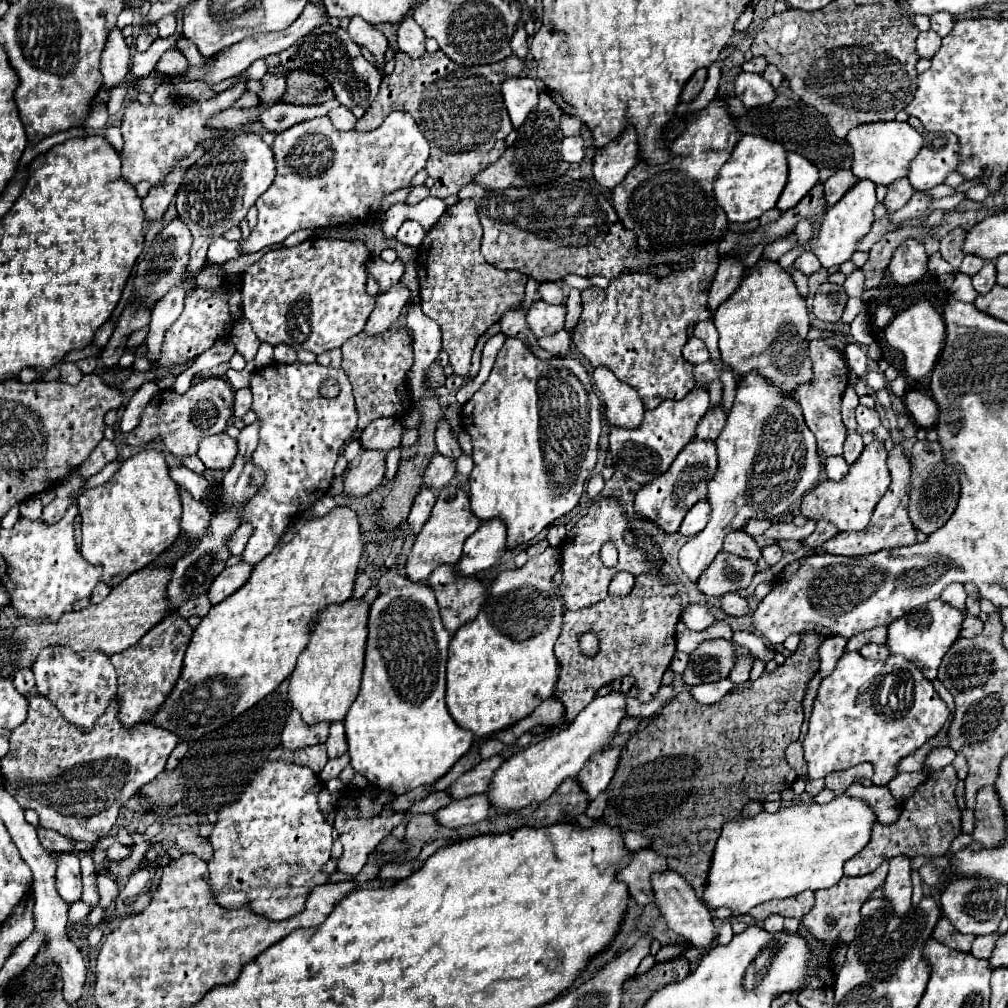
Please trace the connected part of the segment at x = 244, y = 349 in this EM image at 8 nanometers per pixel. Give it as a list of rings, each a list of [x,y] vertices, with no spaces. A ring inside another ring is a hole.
[[[241,317],[235,325],[233,325],[233,331],[231,331],[231,341],[235,345],[235,351],[239,355],[245,357],[245,361],[253,361],[255,359],[255,353],[261,345],[261,341],[257,339],[257,335],[253,333],[251,325],[247,323],[245,317]]]

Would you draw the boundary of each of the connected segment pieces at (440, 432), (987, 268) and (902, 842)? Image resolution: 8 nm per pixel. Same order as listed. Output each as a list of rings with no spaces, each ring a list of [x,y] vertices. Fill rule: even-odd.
[[[441,421],[439,427],[437,427],[437,431],[435,431],[437,451],[439,451],[441,455],[447,455],[449,459],[459,459],[459,455],[461,455],[461,447],[459,447],[457,439],[455,439],[449,431],[451,431],[449,425],[447,425],[445,421]]]
[[[985,261],[983,269],[977,275],[973,275],[973,287],[975,287],[977,293],[987,293],[995,285],[995,279],[997,279],[995,263],[993,261]]]
[[[951,765],[931,773],[927,781],[921,783],[915,789],[915,793],[901,803],[901,815],[895,823],[891,825],[883,825],[881,821],[873,823],[871,841],[867,843],[867,847],[863,847],[863,851],[859,851],[859,855],[855,855],[851,861],[845,863],[843,867],[845,875],[853,875],[853,877],[867,875],[875,871],[885,859],[893,859],[897,855],[905,855],[905,857],[947,855],[953,839],[961,833],[959,807],[953,795],[955,785],[957,785],[957,775]]]

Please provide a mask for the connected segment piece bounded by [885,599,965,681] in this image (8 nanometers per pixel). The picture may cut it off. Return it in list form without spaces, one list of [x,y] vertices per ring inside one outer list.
[[[935,599],[931,603],[925,603],[923,607],[917,607],[915,611],[909,611],[907,615],[895,619],[893,623],[889,623],[885,647],[889,649],[889,653],[901,655],[907,661],[915,663],[919,669],[923,669],[923,675],[929,681],[933,681],[937,677],[937,667],[943,655],[947,653],[951,643],[959,637],[963,617],[965,613],[953,609],[949,603],[943,603],[941,599]]]

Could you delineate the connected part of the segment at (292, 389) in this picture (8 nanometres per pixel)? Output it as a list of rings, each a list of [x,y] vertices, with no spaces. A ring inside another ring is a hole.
[[[271,363],[269,367],[257,369],[251,379],[251,393],[253,393],[253,409],[257,413],[257,419],[261,421],[261,431],[259,431],[259,445],[255,453],[251,455],[253,463],[261,467],[267,473],[265,485],[243,505],[243,523],[253,525],[253,533],[249,537],[249,543],[245,545],[241,553],[243,563],[257,565],[263,557],[267,557],[277,541],[281,539],[283,531],[287,529],[289,521],[293,521],[297,515],[305,513],[313,503],[317,503],[329,489],[333,481],[333,465],[337,457],[341,455],[343,445],[347,439],[351,439],[353,431],[357,429],[357,405],[351,393],[351,385],[347,381],[347,375],[343,369],[331,369],[323,367],[319,363]],[[335,377],[341,385],[341,391],[337,397],[327,399],[321,395],[319,387],[325,379]]]

